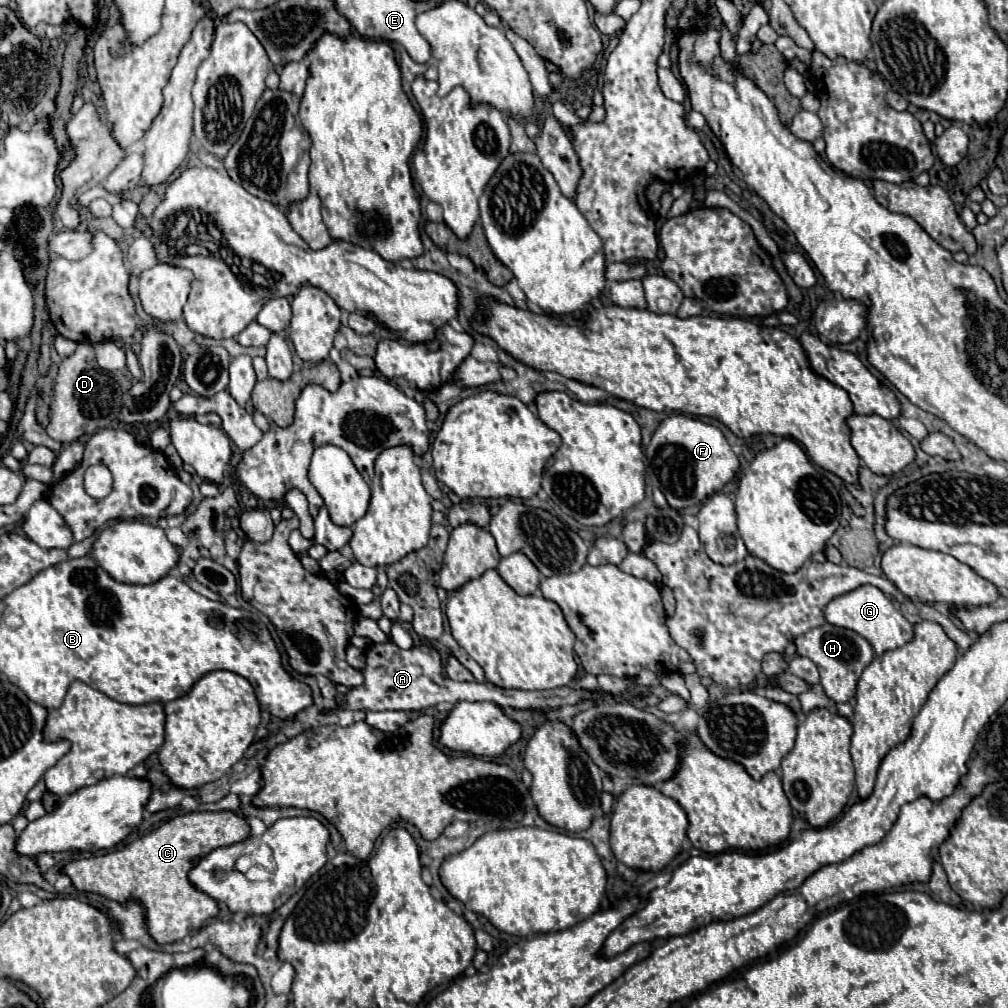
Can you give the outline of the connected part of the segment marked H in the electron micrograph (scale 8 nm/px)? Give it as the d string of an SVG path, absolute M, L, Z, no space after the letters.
M829 623L821 625L821 627L815 627L813 631L797 637L795 645L797 645L799 655L809 657L817 665L817 669L821 673L821 685L823 685L825 693L835 703L845 703L845 701L851 701L855 697L857 679L863 673L863 669L875 657L875 651L865 637L861 637L859 633L855 633L851 629L835 627L835 625L829 625Z

